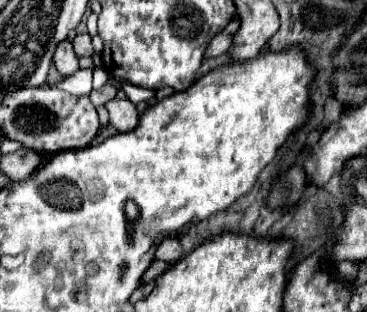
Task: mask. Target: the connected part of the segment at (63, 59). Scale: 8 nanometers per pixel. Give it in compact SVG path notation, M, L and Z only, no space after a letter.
M62 40L58 46L56 46L56 52L54 52L54 64L58 68L58 72L62 76L70 76L72 72L78 70L78 58L72 50L72 42L70 40Z

